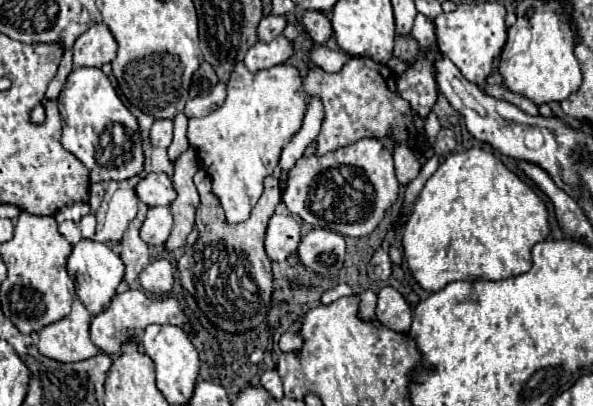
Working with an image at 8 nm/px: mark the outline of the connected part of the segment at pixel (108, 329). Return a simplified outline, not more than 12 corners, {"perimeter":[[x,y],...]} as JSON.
{"perimeter":[[127,289],[91,319],[91,341],[107,355],[139,343],[151,323],[183,327],[173,295]]}

